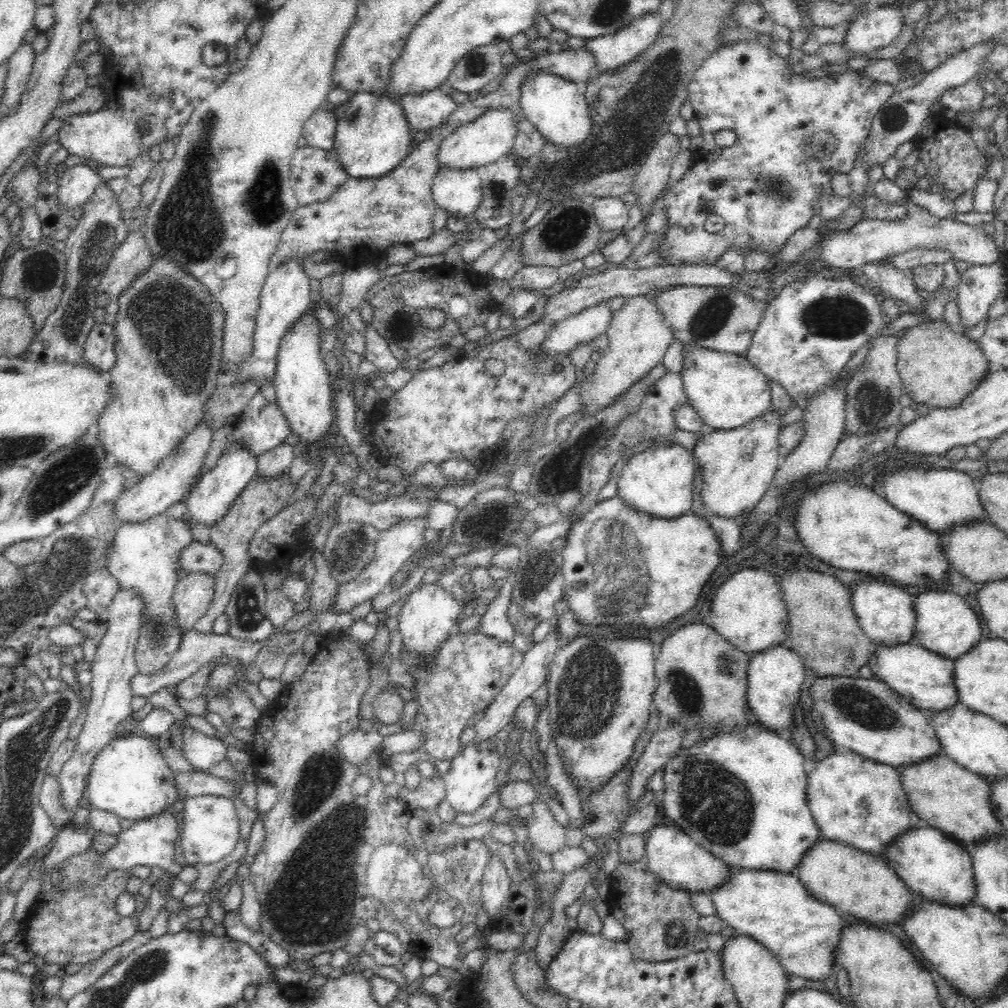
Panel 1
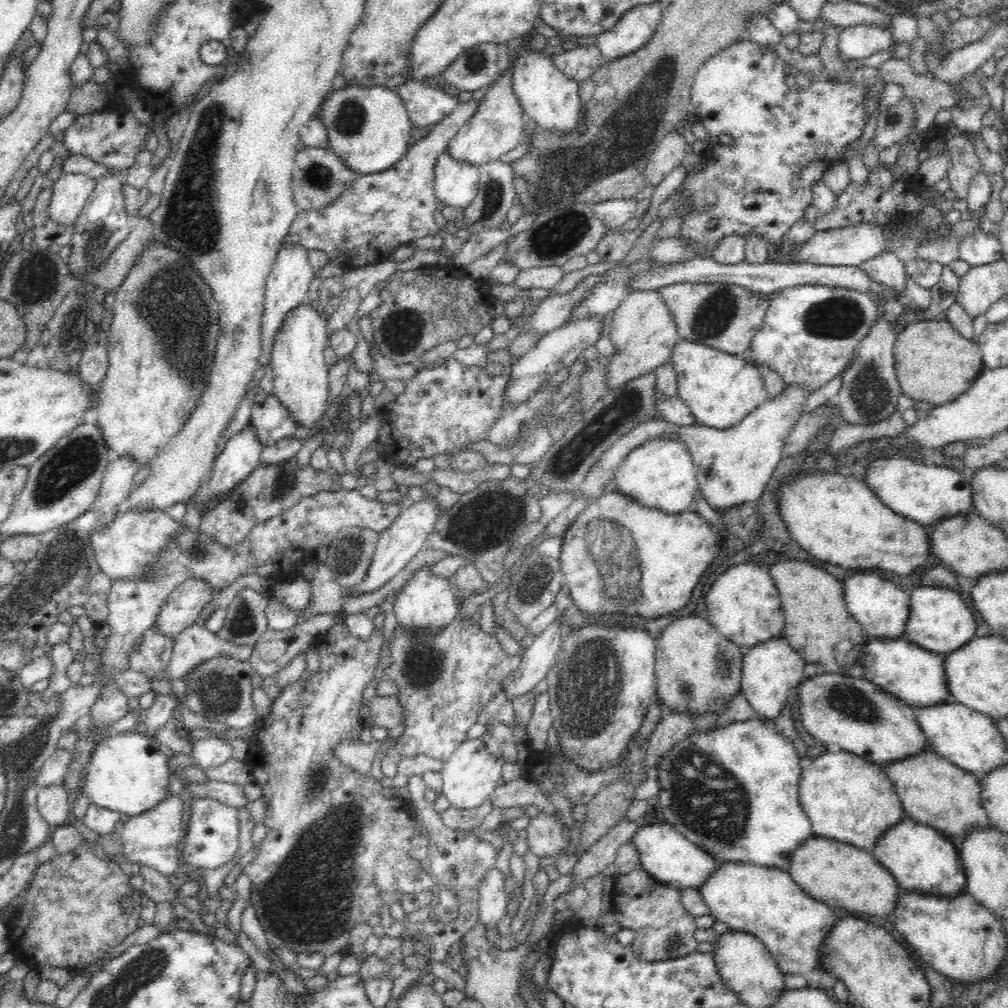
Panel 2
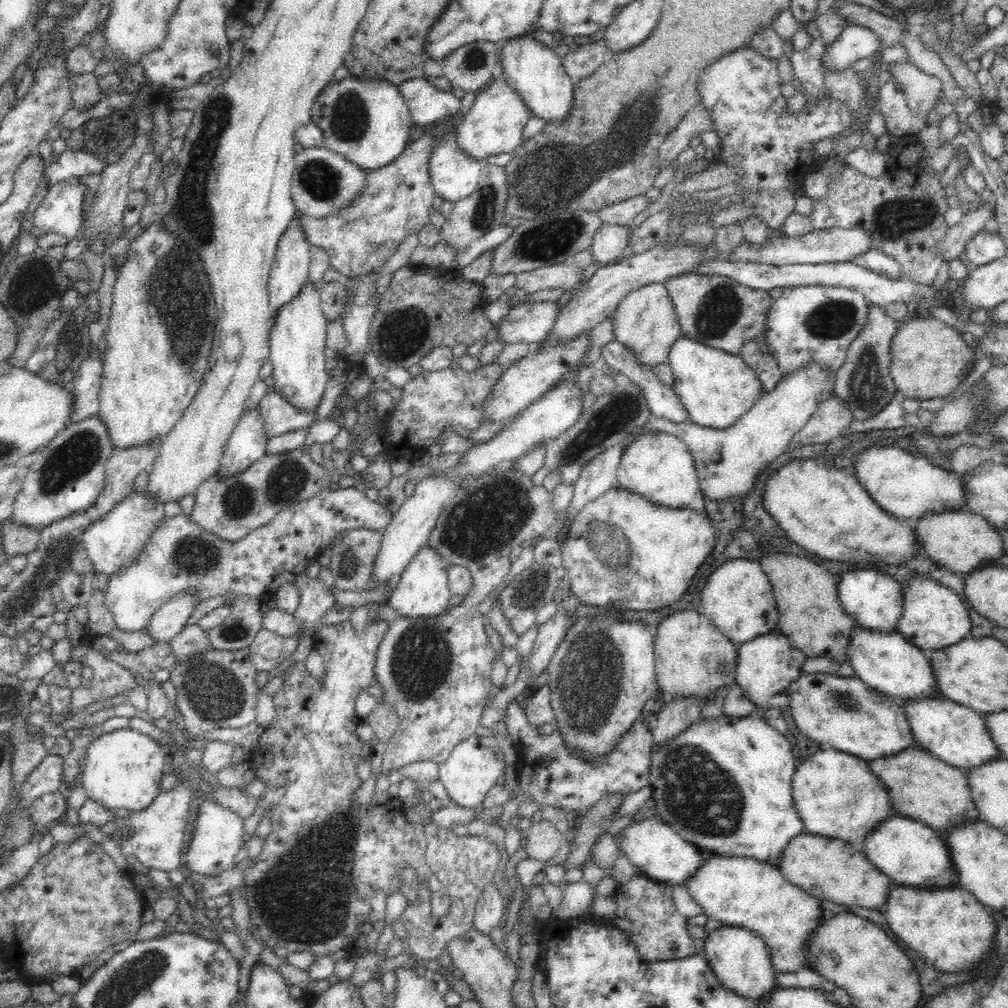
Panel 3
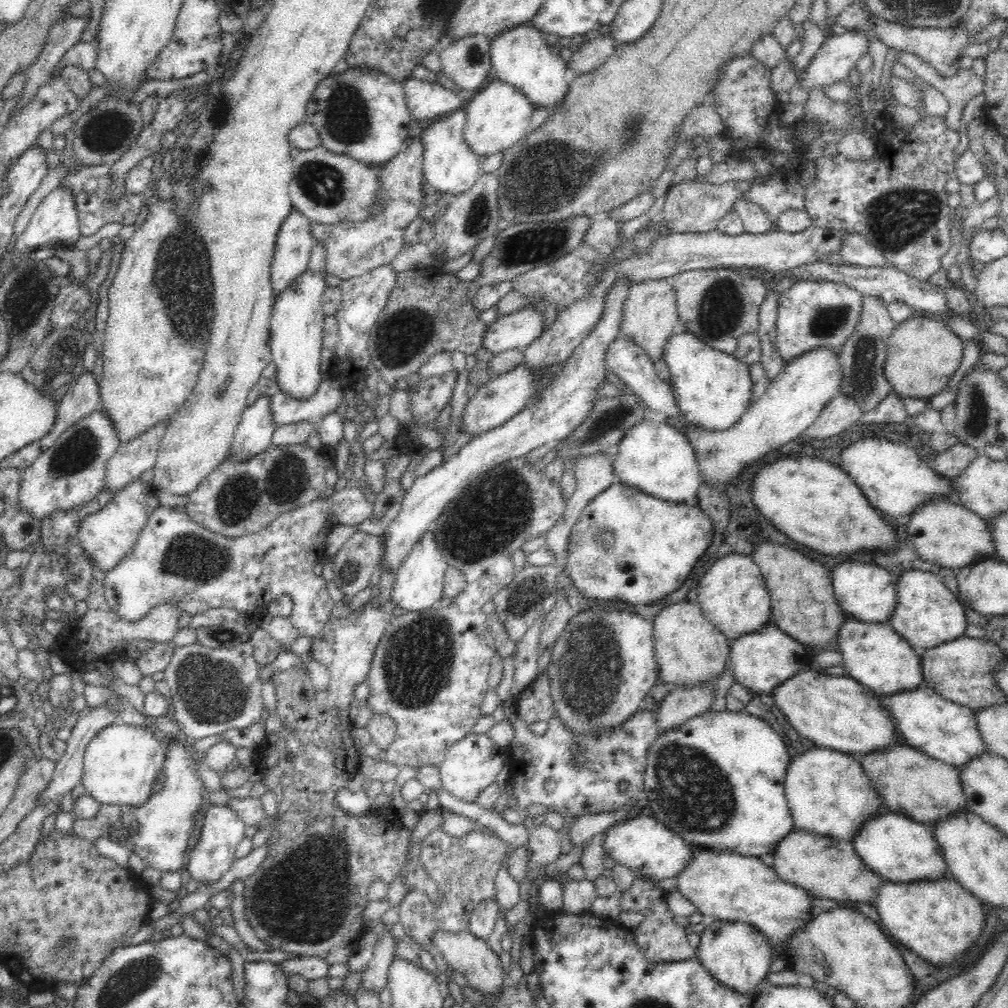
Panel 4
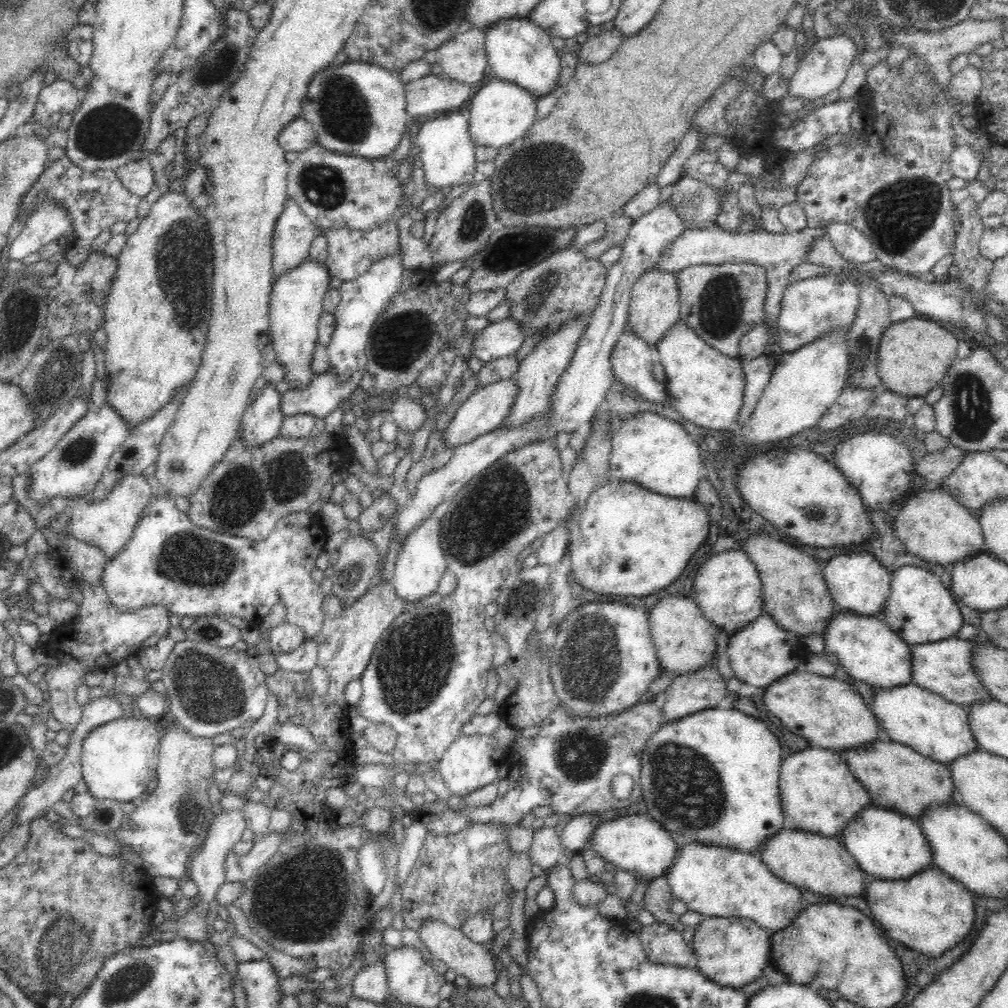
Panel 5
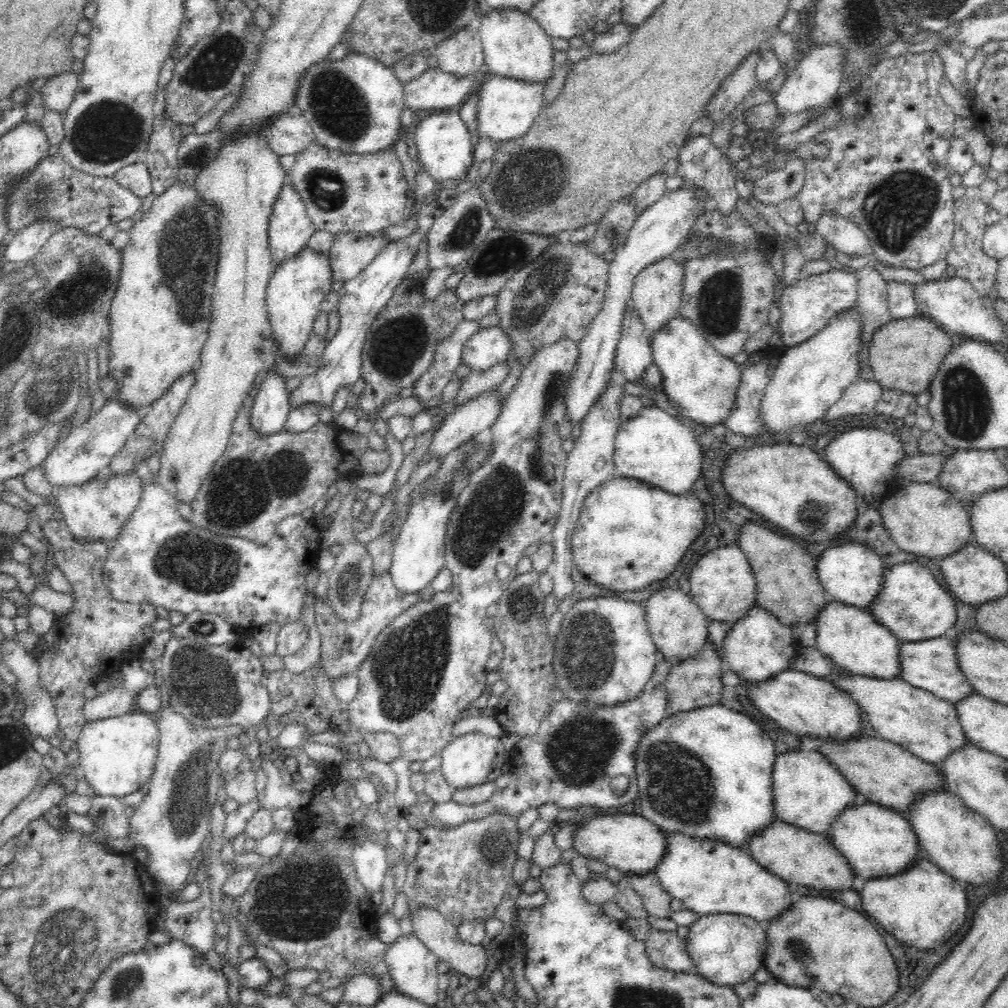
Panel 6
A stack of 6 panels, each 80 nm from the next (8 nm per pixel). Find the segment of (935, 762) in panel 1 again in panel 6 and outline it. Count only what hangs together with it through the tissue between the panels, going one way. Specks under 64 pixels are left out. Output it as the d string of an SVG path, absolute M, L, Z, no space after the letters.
M865 735L850 741L824 741L814 737L810 738L816 745L816 751L820 751L830 761L830 765L844 775L844 779L850 783L850 787L865 801L890 807L903 814L920 794L930 792L930 790L946 790L946 788L943 788L942 774L936 771L936 767L932 763L924 762L896 743L882 740L877 736L872 738Z

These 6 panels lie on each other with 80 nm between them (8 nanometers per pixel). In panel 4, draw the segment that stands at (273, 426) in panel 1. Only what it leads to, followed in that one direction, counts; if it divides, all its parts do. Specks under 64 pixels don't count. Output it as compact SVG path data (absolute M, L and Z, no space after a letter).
M390 262L382 266L376 266L373 271L367 272L355 280L343 280L340 284L342 300L338 310L335 312L335 317L338 325L338 344L332 348L333 351L333 364L330 370L318 382L317 392L309 398L302 399L290 397L284 392L278 392L274 396L270 396L271 409L273 421L276 426L282 424L290 424L290 422L300 422L300 420L307 420L316 424L320 422L324 416L330 414L332 411L341 410L348 401L351 400L351 392L354 386L365 377L369 371L370 359L368 354L368 340L370 329L374 326L378 315L384 310L389 299L389 292L395 287L397 281L397 274Z

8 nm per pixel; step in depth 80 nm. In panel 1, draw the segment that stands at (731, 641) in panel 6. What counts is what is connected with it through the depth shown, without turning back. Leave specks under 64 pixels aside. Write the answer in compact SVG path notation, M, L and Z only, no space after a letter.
M787 643L772 647L771 650L761 651L749 658L746 666L746 700L753 718L757 722L778 734L790 738L790 732L794 728L792 712L794 712L794 704L800 698L800 684L804 682L805 664L800 656L789 648Z

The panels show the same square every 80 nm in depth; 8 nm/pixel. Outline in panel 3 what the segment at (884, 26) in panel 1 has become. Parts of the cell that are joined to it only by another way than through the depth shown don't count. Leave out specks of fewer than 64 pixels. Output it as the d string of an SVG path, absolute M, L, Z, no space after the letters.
M845 24L840 36L822 50L822 73L848 70L857 60L872 55L880 46L882 41L872 30L862 25Z

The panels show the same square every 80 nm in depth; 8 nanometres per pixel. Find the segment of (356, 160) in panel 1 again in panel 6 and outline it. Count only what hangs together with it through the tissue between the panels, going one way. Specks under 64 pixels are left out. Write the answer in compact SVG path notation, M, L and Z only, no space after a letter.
M347 50L346 54L342 56L341 59L330 59L324 58L324 60L320 60L320 62L316 62L316 64L310 64L310 68L300 76L300 80L298 80L298 88L296 88L296 92L294 92L294 109L299 111L302 114L306 121L310 124L310 127L313 129L315 135L315 141L319 143L322 147L325 147L328 150L337 150L343 151L344 153L353 153L353 154L375 154L376 152L382 151L383 149L393 148L394 145L400 140L399 132L400 132L400 120L399 115L405 107L404 102L404 91L403 91L403 83L398 80L398 77L395 75L394 69L390 66L386 66L382 64L380 61L375 58L370 58L365 54L360 52L354 52L353 50Z

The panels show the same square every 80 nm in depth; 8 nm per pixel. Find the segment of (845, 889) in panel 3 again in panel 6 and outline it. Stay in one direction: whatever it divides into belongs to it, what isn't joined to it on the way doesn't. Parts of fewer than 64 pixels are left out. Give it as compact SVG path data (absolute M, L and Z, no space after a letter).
M775 817L770 826L762 828L754 836L746 838L743 847L756 863L776 877L787 881L791 886L806 885L826 890L844 890L852 887L854 874L846 857L836 851L832 841L824 834L818 834L794 826Z

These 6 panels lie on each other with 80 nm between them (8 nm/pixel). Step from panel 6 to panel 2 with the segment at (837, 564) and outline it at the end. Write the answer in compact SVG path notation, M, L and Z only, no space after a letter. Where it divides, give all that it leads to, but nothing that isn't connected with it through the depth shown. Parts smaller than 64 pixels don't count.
M878 573L852 574L842 582L847 612L872 638L901 638L910 613L910 596L891 580Z

